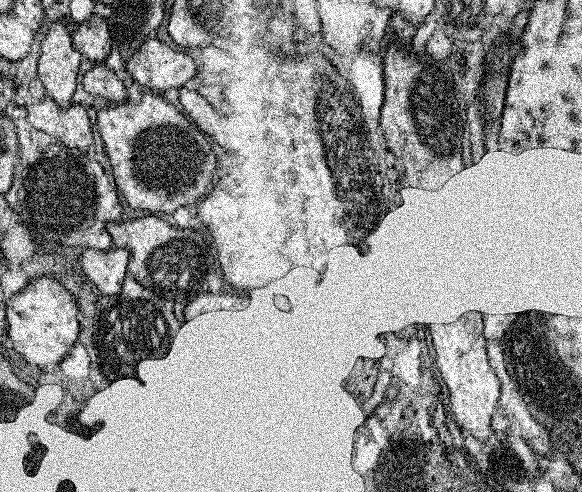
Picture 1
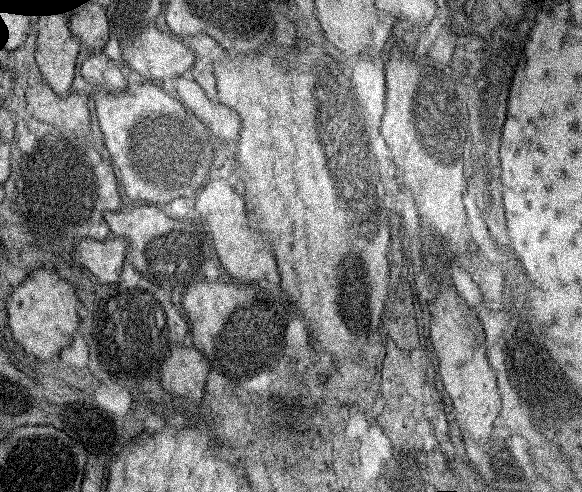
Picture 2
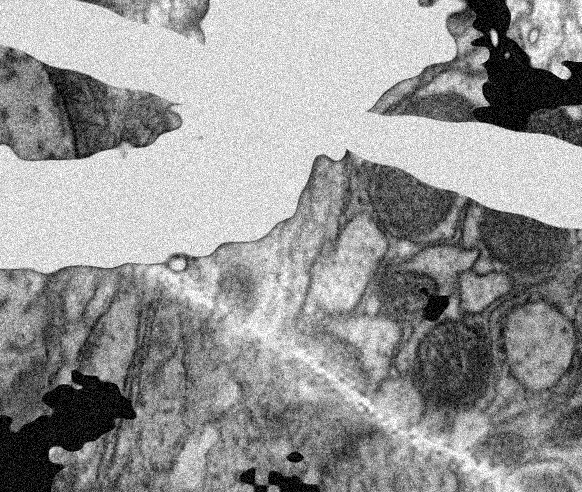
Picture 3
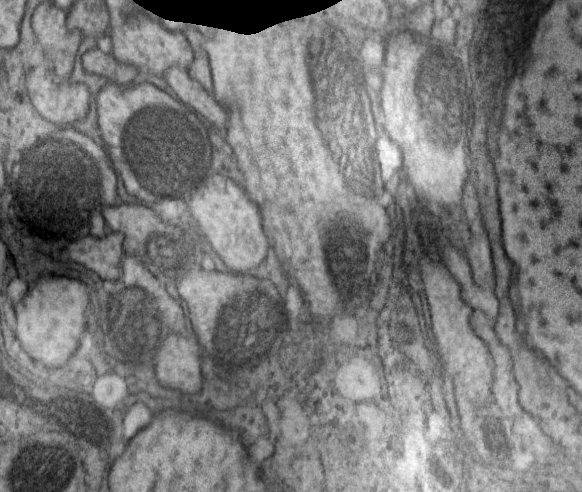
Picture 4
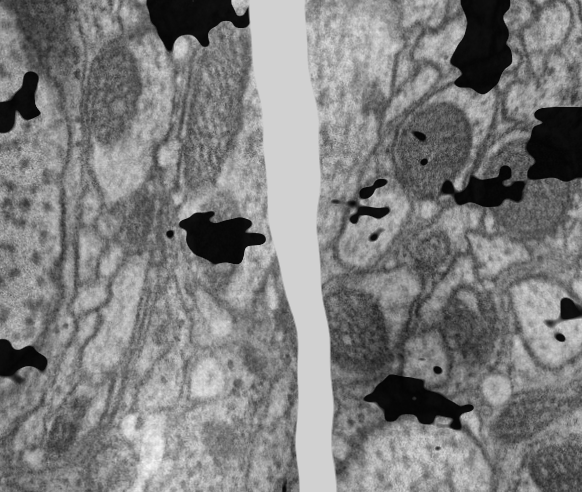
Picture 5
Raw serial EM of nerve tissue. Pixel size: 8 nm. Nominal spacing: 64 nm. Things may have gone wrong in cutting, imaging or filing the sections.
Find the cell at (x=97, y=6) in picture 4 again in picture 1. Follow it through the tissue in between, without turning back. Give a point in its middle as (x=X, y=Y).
(x=93, y=40)

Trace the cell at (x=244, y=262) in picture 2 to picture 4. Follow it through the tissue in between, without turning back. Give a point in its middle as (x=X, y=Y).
(x=232, y=222)

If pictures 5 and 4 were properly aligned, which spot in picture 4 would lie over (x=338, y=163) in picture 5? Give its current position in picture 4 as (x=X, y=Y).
(x=271, y=163)

